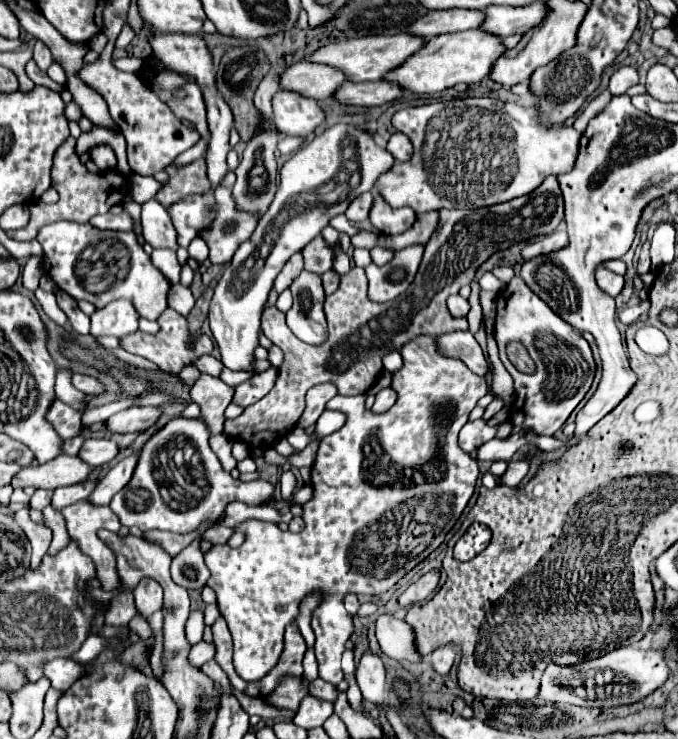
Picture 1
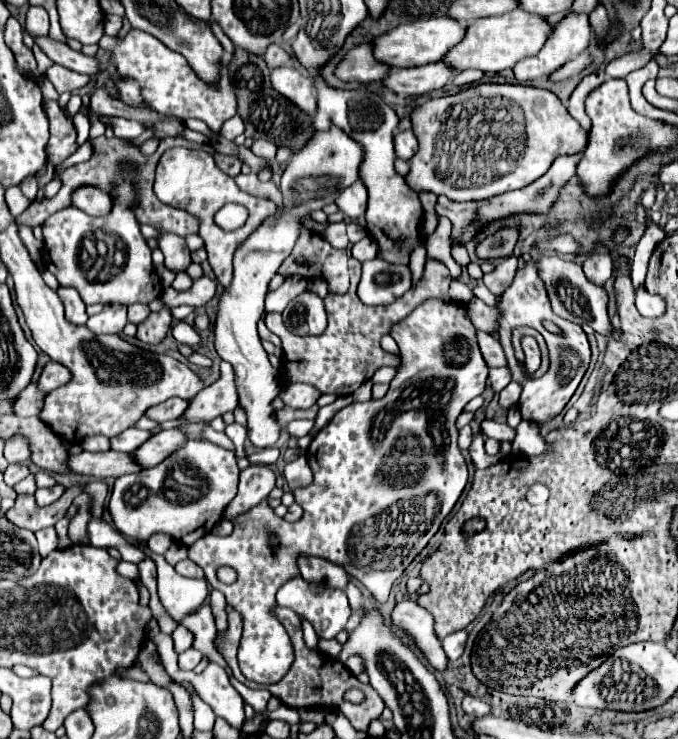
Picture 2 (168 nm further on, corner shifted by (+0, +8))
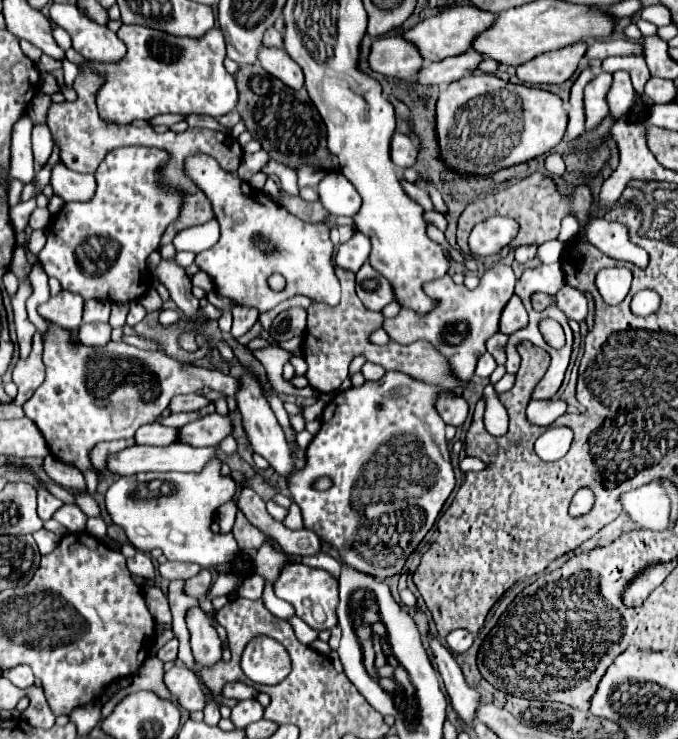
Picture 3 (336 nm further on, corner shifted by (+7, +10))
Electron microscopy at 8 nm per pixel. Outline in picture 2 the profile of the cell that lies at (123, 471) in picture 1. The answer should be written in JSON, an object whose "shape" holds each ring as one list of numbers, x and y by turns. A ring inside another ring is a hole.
{"shape":[[161,430,157,434,153,434,153,438,143,442,131,454,133,454,133,460,139,466,153,468,153,466,157,466,157,462,161,462,173,450,177,450,177,446,181,446,181,442,185,442,185,434,183,432,179,432,179,430]]}

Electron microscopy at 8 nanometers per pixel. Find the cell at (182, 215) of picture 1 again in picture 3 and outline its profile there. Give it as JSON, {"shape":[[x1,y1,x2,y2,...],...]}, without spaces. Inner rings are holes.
{"shape":[[210,220,206,224,180,230,174,236,172,244,174,244,176,252,184,250,184,252,198,254,198,252,204,252,204,250,212,248,218,242,218,238,220,238,220,226,218,226,216,220]]}

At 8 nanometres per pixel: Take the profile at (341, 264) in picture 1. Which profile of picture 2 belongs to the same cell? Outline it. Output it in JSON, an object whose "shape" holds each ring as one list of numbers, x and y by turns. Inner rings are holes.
{"shape":[[341,222,341,224,329,224,321,232,321,238,327,240,333,248,339,248,339,250,349,250,351,248,351,242,347,240,347,234,345,234,345,222]]}

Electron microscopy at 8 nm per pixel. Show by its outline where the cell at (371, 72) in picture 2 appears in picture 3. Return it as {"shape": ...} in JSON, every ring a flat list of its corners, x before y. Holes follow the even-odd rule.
{"shape":[[386,36,372,44,370,68,374,72,402,80,414,80,422,70,422,64,424,60,418,48,402,36]]}

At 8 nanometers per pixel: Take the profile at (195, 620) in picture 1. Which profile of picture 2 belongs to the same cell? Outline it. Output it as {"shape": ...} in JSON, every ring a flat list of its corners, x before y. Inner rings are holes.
{"shape":[[177,626,175,632,173,632,173,640,175,640,175,650,179,654,179,652,187,650,193,644,193,632,185,626]]}

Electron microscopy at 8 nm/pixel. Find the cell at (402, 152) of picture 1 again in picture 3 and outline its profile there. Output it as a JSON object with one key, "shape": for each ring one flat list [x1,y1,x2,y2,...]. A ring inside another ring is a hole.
{"shape":[[394,134,392,138,392,162,398,168,410,168,416,164,416,156,418,156,418,146,414,144,414,140,406,134]]}

